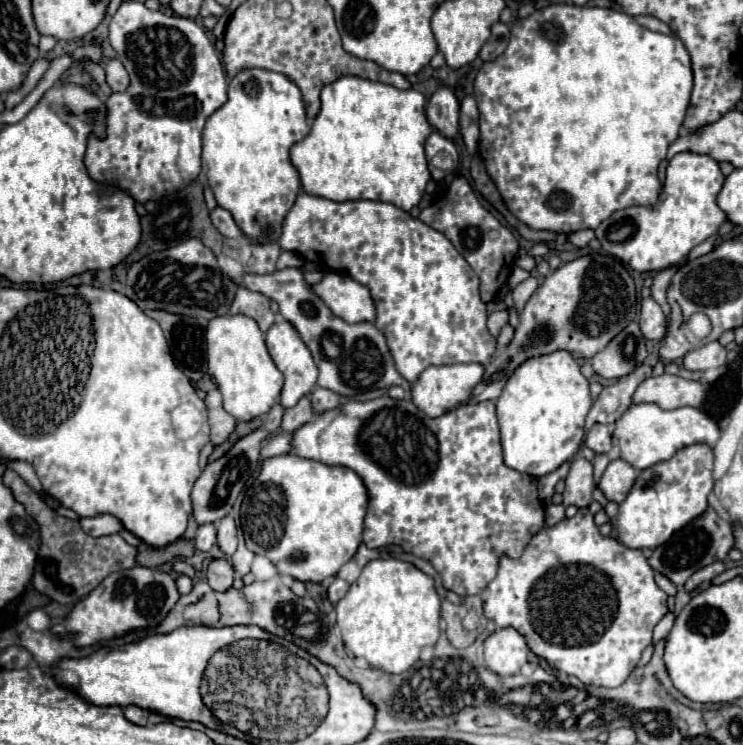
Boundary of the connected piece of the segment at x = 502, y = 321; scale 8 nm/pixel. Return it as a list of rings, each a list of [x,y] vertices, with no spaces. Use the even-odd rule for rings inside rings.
[[[495,310],[493,314],[489,314],[487,318],[487,326],[489,326],[489,332],[493,336],[499,334],[499,330],[509,322],[509,310]]]

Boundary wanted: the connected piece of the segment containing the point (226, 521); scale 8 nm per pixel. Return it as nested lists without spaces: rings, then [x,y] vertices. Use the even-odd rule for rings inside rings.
[[[225,516],[223,520],[217,522],[217,540],[219,548],[223,554],[231,556],[237,550],[237,530],[235,530],[235,520],[233,516]]]

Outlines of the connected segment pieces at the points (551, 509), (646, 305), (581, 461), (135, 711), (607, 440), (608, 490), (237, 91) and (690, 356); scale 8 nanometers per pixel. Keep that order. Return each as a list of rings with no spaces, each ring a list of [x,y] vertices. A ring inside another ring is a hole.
[[[547,506],[547,526],[555,526],[557,522],[561,522],[565,518],[565,508],[563,506]]]
[[[643,298],[639,312],[639,326],[647,340],[661,340],[667,332],[665,316],[653,298]]]
[[[577,456],[569,468],[569,474],[565,478],[565,492],[562,493],[562,504],[587,508],[593,500],[593,464],[585,460],[583,456]]]
[[[127,706],[125,708],[125,718],[133,724],[139,724],[139,726],[145,726],[147,724],[147,710],[139,708],[139,706]]]
[[[595,424],[591,428],[591,432],[587,434],[585,440],[587,448],[591,448],[595,454],[609,454],[611,446],[613,446],[613,438],[611,438],[611,428],[605,424]]]
[[[617,458],[617,460],[611,460],[609,466],[605,468],[605,472],[599,480],[599,488],[603,490],[607,500],[621,504],[623,498],[627,496],[627,492],[631,490],[635,478],[637,478],[637,470],[631,464]]]
[[[243,70],[229,82],[229,100],[207,118],[203,130],[203,172],[207,176],[217,204],[231,212],[235,224],[249,242],[275,242],[283,232],[283,218],[289,214],[301,192],[297,170],[291,166],[289,150],[309,134],[309,124],[299,88],[283,74],[271,70]]]
[[[709,342],[699,350],[691,350],[683,356],[683,368],[687,370],[709,370],[727,364],[727,350],[719,342]]]

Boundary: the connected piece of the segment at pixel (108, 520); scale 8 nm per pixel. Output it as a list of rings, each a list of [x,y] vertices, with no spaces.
[[[99,514],[93,518],[89,516],[89,518],[81,518],[79,522],[81,522],[81,528],[91,536],[109,536],[123,530],[123,524],[111,514]]]

